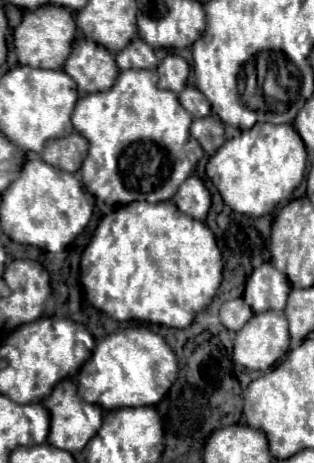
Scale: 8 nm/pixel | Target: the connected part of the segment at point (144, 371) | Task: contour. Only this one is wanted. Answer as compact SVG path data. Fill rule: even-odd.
M130 326L106 336L96 344L92 358L80 368L78 392L104 410L124 406L152 406L158 404L168 393L178 376L178 360L172 348L160 334L148 327Z

